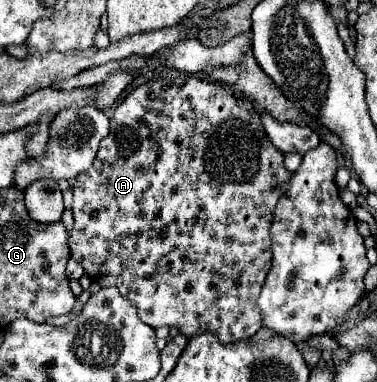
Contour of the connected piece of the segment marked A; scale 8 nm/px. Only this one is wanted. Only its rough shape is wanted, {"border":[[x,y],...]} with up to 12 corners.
{"border":[[151,80],[73,184],[137,316],[261,328],[291,172],[247,98]]}

